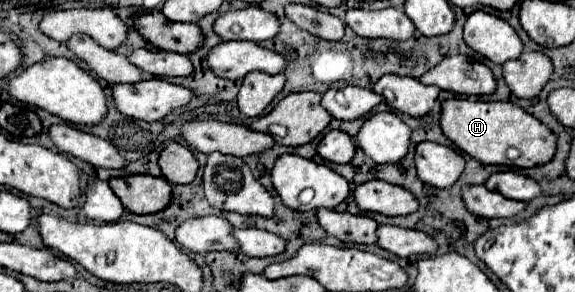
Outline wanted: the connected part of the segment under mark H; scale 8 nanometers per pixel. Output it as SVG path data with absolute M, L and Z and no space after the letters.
M447 99L441 111L441 129L463 153L487 165L525 169L549 163L555 155L555 133L511 101Z

